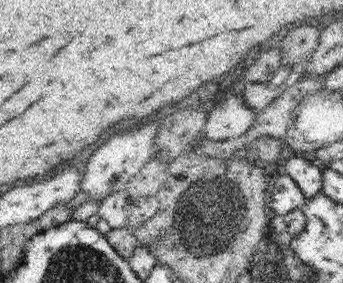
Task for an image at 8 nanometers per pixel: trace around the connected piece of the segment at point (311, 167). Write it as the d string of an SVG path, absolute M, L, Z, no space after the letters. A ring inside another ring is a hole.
M288 157L280 162L279 171L283 171L297 181L305 197L312 197L321 191L321 164L309 157Z

